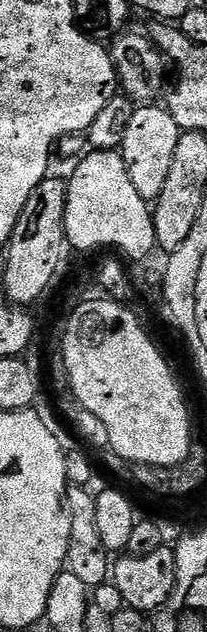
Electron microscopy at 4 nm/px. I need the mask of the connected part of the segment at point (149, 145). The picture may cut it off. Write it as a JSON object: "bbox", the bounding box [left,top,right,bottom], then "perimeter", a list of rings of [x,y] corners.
{"bbox":[120,104,184,204],"perimeter":[[[142,104],[131,109],[128,128],[122,133],[120,147],[132,185],[147,204],[157,202],[160,192],[164,192],[164,180],[168,180],[168,172],[172,169],[172,155],[176,153],[176,140],[180,140],[184,132],[170,115],[169,109],[165,105],[158,105]]]}

